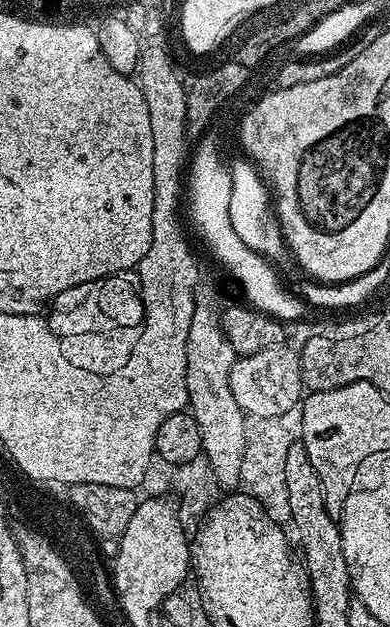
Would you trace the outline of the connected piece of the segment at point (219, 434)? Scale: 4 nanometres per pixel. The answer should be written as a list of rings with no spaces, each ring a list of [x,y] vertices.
[[[203,291],[195,294],[195,307],[193,322],[189,329],[189,340],[186,341],[186,393],[189,413],[197,421],[201,431],[202,454],[213,470],[214,484],[223,489],[233,489],[240,484],[240,471],[243,455],[245,454],[247,416],[234,400],[233,391],[229,384],[229,374],[235,364],[237,356],[232,349],[231,342],[224,335],[221,315],[218,308],[213,305],[213,297]]]

